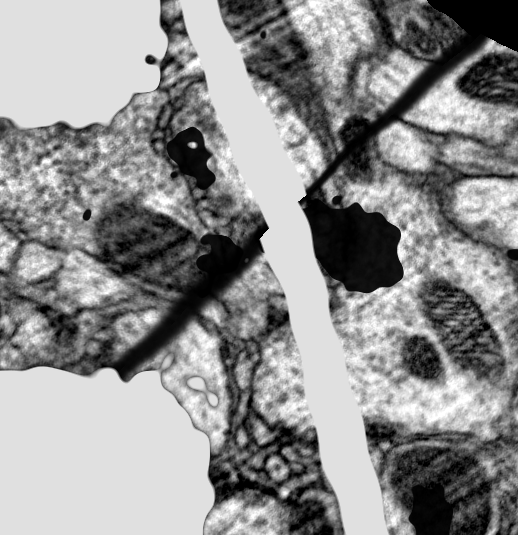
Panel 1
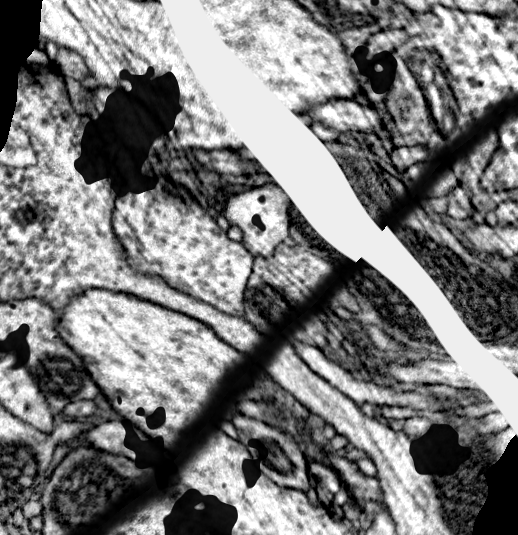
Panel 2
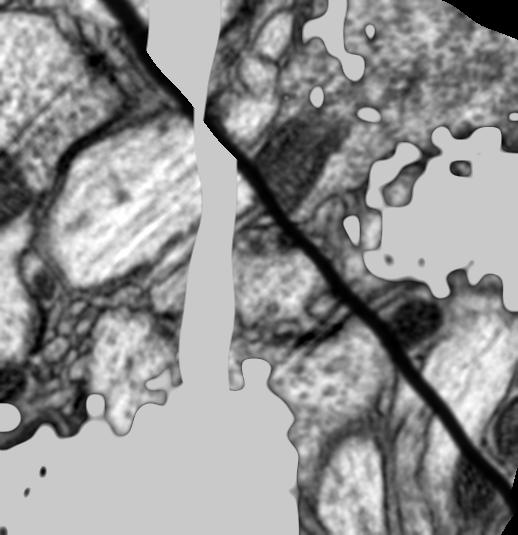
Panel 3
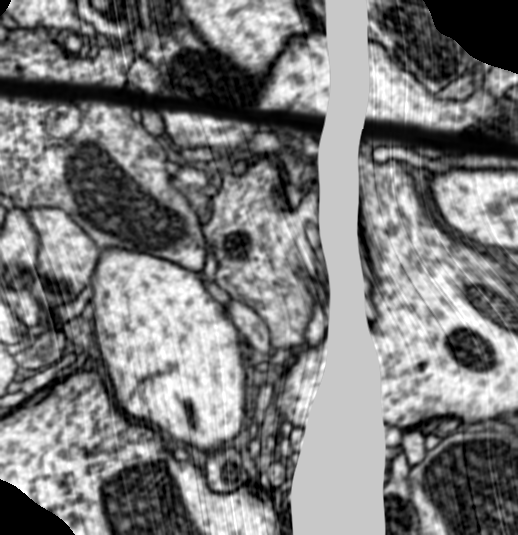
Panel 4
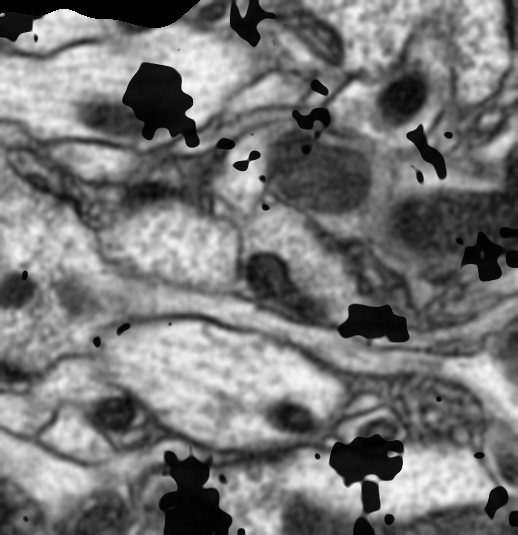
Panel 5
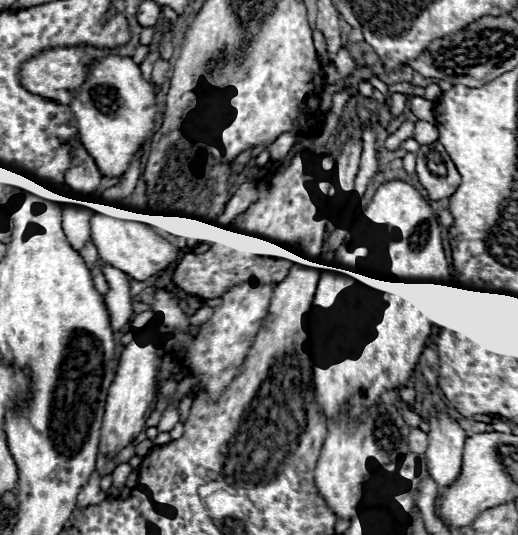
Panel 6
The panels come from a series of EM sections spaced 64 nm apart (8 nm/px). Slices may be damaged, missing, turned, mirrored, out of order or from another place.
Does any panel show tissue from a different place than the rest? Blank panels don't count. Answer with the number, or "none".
none

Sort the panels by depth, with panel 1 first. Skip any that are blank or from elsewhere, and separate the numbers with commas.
1, 3, 4, 6, 5, 2

